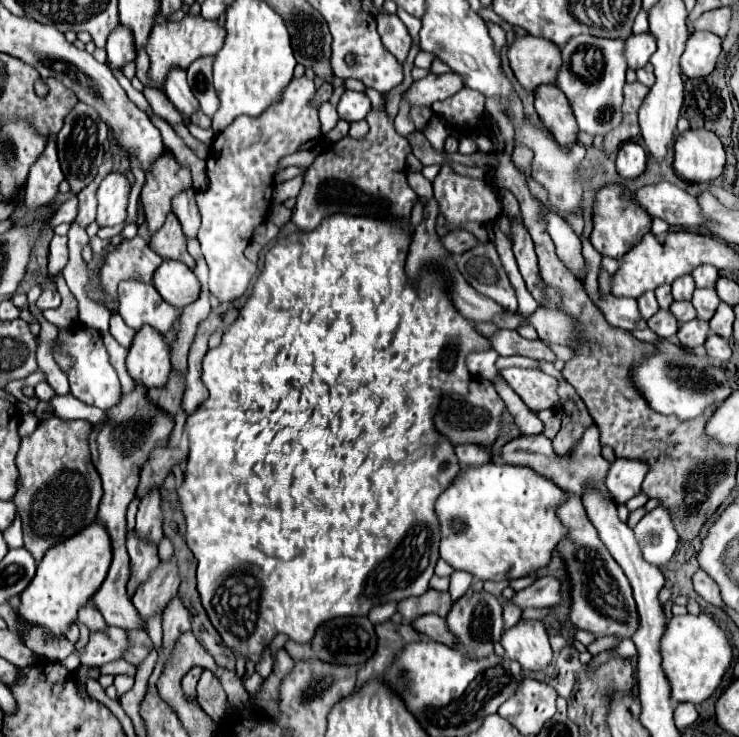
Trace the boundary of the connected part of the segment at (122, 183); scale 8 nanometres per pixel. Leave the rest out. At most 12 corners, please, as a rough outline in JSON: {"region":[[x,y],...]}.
{"region":[[107,174],[97,190],[97,224],[127,218],[131,184]]}

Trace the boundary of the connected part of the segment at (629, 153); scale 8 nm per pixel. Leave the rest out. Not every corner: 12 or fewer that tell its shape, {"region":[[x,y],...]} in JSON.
{"region":[[625,142],[617,154],[623,178],[645,172],[647,154],[641,144]]}

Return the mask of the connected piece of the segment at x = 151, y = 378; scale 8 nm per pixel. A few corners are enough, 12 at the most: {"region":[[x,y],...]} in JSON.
{"region":[[143,326],[133,338],[127,370],[145,388],[171,372],[169,342]]}

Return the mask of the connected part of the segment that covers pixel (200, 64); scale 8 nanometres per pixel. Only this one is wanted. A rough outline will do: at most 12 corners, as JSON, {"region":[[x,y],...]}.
{"region":[[199,58],[187,68],[187,80],[211,118],[219,98],[211,82],[213,58]]}

